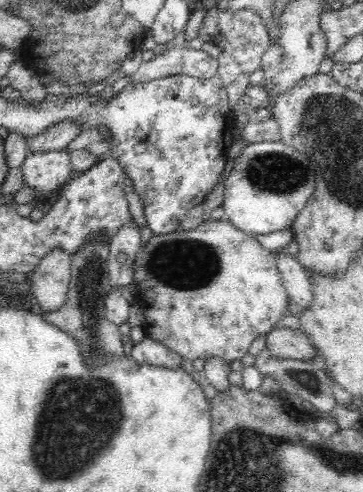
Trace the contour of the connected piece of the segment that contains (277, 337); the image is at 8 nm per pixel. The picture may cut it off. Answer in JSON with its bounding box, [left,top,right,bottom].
[265,327,315,362]

